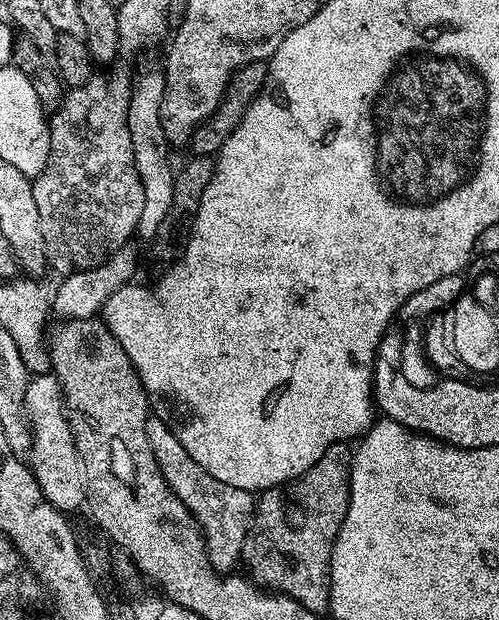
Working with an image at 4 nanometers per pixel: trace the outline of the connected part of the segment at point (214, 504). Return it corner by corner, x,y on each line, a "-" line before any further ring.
150,416
145,427
151,452
161,465
161,471
171,492
175,492
175,496
183,500
183,504
201,527
205,548
209,551
210,564
218,572
230,571
236,567
233,565
238,565
241,549
247,540
247,532
253,523
254,495
243,488
231,488
231,484
223,484
223,480
215,480
211,472
199,468
199,464
191,460
191,452
187,452
187,448
179,444
179,436
175,436
175,432
171,432
171,428
163,424
163,420

